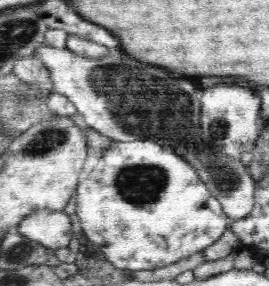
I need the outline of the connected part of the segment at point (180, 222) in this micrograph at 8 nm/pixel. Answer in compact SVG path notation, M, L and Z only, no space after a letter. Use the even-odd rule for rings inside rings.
M113 141L89 177L79 181L74 196L76 215L83 232L81 237L87 237L87 240L99 245L100 253L107 261L122 270L156 270L177 263L221 239L233 223L194 168L167 145L153 141Z

